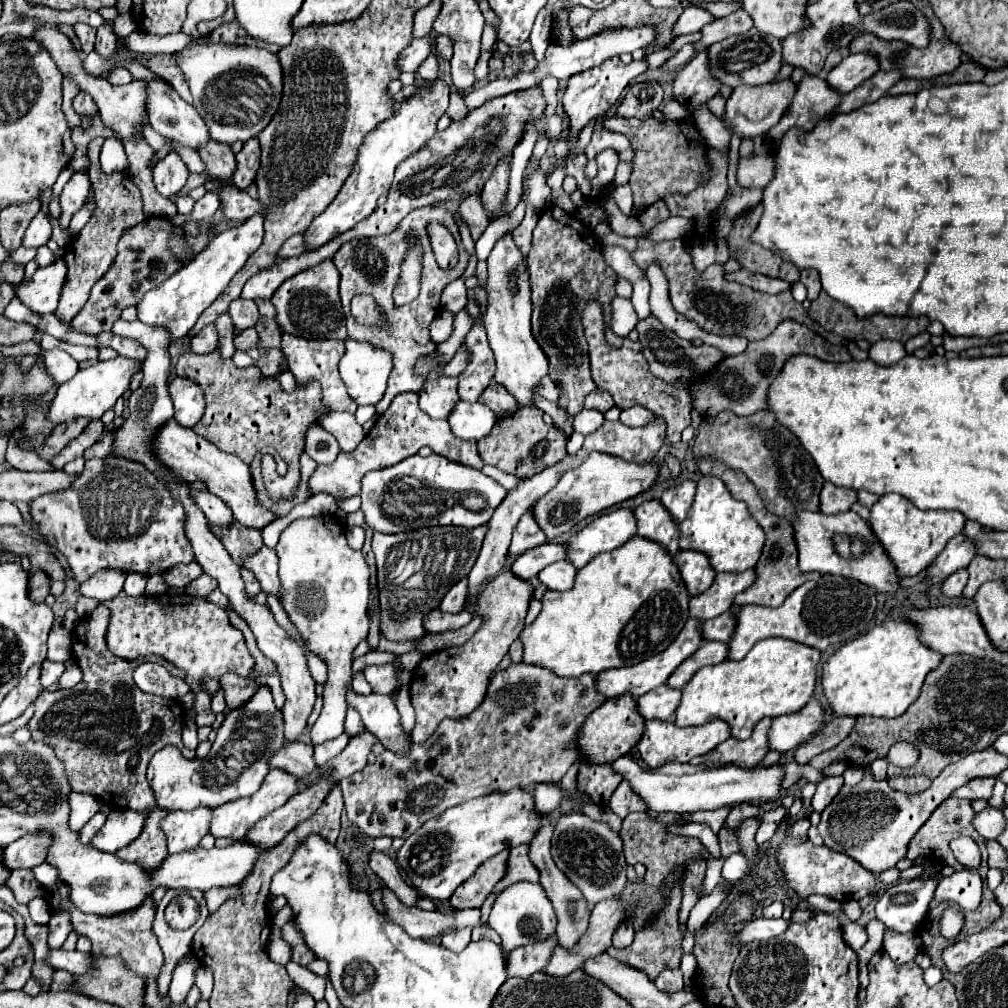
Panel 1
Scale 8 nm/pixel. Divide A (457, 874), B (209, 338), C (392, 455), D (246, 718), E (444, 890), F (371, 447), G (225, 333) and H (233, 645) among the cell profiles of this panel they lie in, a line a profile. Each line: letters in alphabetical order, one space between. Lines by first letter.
A E
B
C F
D
G
H

